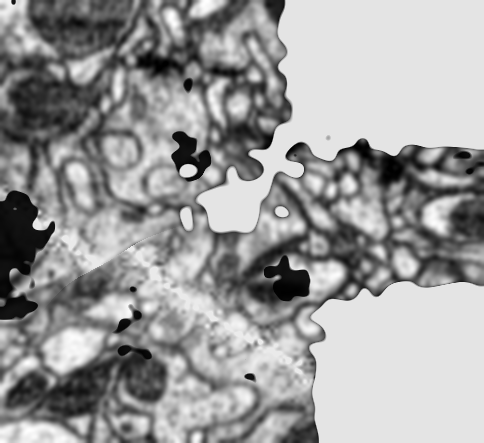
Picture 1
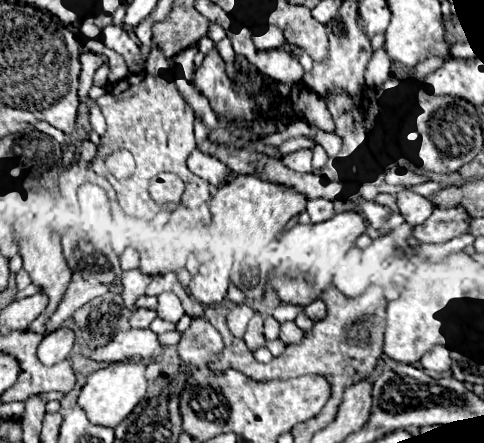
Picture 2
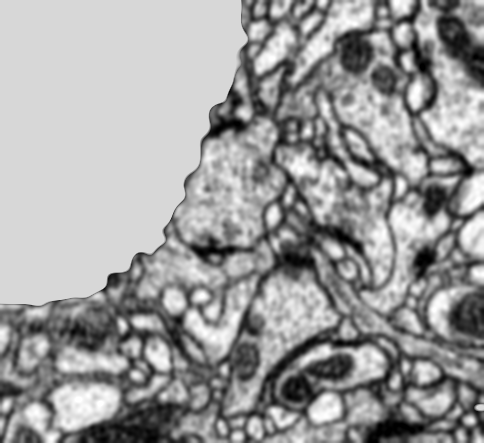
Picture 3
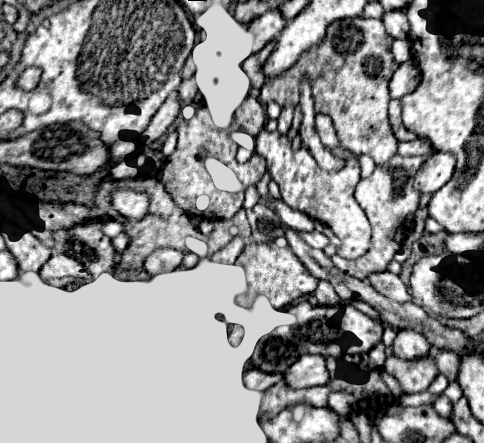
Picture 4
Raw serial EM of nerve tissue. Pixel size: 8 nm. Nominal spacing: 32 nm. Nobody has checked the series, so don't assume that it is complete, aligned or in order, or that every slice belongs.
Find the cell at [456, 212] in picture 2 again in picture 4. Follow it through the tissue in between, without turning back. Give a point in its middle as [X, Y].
[414, 377]

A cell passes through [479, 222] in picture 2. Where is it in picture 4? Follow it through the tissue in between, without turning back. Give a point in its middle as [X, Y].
[448, 362]

